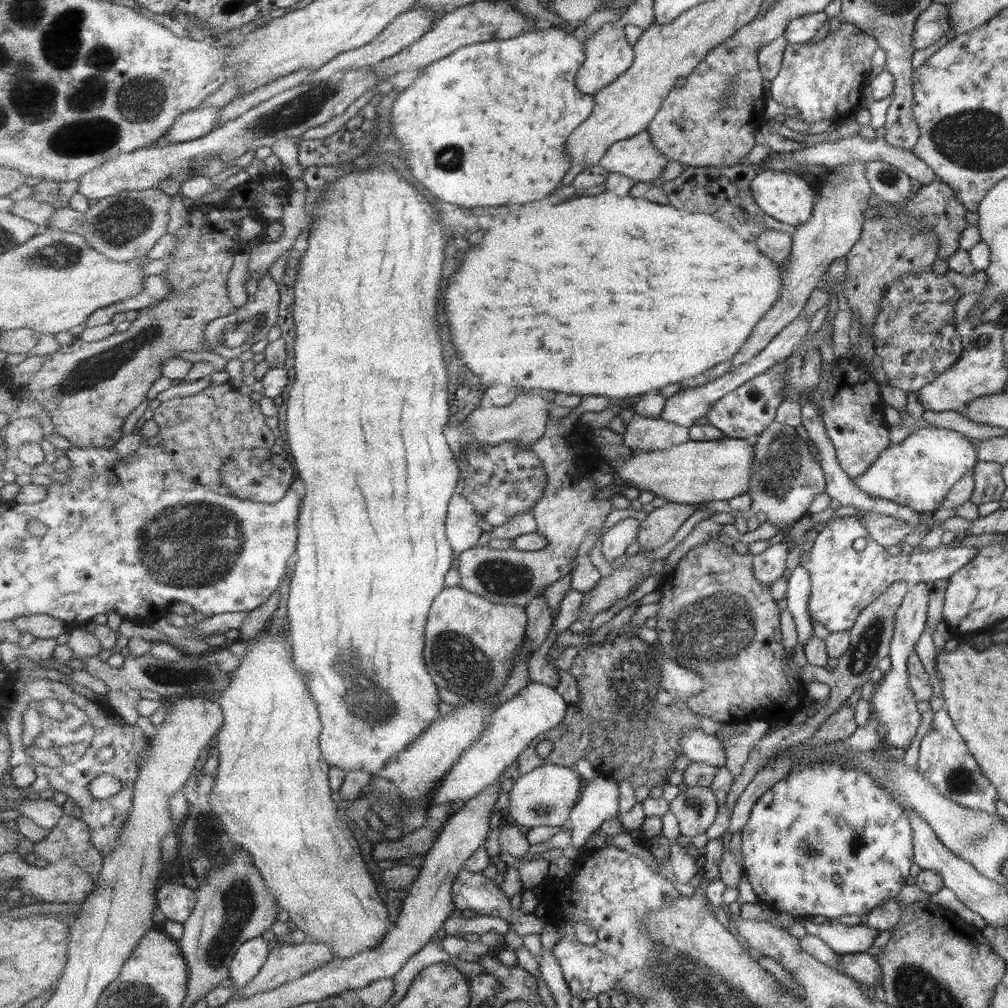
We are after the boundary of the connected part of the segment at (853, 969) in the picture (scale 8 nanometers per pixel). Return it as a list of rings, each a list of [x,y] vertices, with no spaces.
[[[867,952],[836,954],[836,960],[841,967],[842,972],[856,979],[859,983],[872,985],[882,982],[881,969],[876,963],[875,956]]]

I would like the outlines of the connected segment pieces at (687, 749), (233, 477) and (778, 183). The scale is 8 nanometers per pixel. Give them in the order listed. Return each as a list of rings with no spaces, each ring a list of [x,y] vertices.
[[[702,729],[686,731],[682,735],[682,748],[684,756],[688,756],[694,763],[704,762],[717,768],[726,764],[724,745],[714,734],[707,734]]]
[[[254,449],[239,451],[222,470],[225,484],[235,493],[232,496],[262,503],[277,503],[291,492],[292,484],[296,482],[296,468],[287,460],[279,449]]]
[[[780,170],[759,171],[753,181],[753,194],[757,205],[771,218],[792,226],[805,224],[812,215],[815,205],[814,189],[795,173]]]

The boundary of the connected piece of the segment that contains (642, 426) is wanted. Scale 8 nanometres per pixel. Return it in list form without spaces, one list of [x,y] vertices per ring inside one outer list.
[[[638,416],[629,424],[625,446],[632,451],[662,451],[692,441],[691,429],[663,419]]]

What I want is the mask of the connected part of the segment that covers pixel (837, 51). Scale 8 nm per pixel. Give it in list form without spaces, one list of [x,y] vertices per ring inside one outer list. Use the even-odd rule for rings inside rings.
[[[840,20],[838,30],[830,35],[826,35],[819,42],[807,42],[800,44],[786,45],[782,59],[781,70],[776,79],[767,83],[771,96],[778,104],[788,108],[796,108],[800,112],[804,124],[816,124],[820,120],[830,120],[834,124],[842,125],[848,120],[854,120],[860,106],[862,106],[863,91],[871,78],[872,56],[879,48],[878,41],[857,27],[854,23]]]

